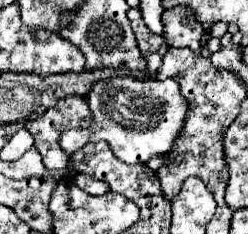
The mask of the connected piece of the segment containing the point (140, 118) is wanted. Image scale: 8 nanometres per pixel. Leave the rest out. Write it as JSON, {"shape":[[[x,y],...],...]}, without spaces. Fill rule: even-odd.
{"shape":[[[132,75],[102,79],[88,91],[86,103],[92,111],[92,125],[88,129],[64,131],[60,137],[62,149],[68,155],[80,151],[86,143],[106,141],[124,163],[146,163],[150,157],[170,151],[178,131],[182,131],[182,117],[186,117],[186,99],[182,99],[174,79],[142,81]]]}

